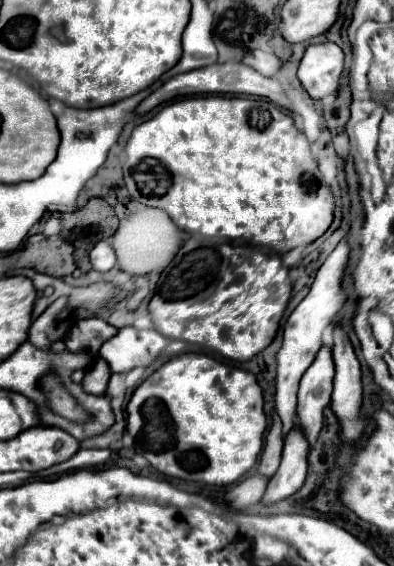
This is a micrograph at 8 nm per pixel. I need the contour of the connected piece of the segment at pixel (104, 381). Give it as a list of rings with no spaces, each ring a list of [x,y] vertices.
[[[97,359],[93,366],[85,372],[83,389],[87,393],[101,395],[109,385],[109,377],[111,377],[111,371],[108,364],[103,359]]]

